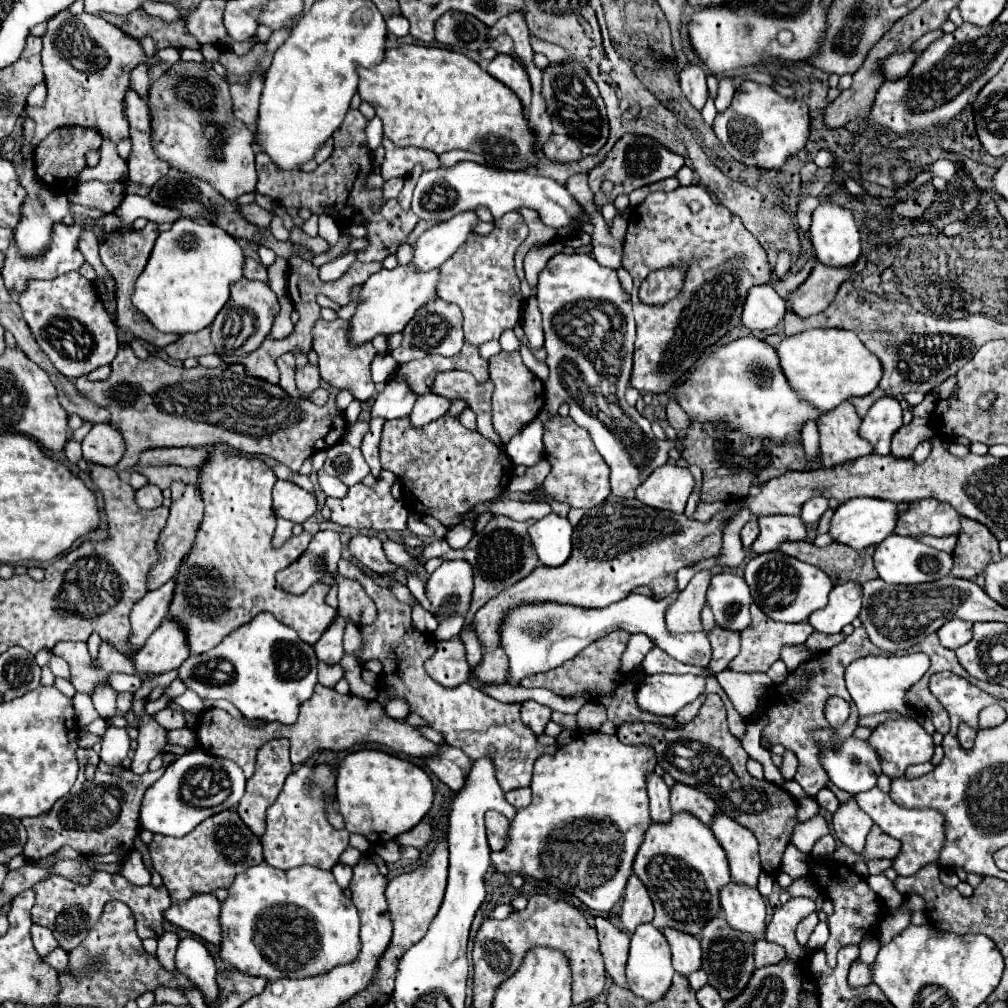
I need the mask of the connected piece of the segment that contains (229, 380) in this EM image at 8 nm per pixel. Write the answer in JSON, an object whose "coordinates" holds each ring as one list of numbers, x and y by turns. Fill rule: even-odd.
{"coordinates":[[122,346,118,356,114,358,114,368,108,380,90,382,86,376,74,380,74,386,94,400,98,406,108,408,112,418,112,426,118,428,126,440,126,454,122,462,116,466,116,472,122,472,134,466,140,454,148,448,168,448,168,446,212,446,226,444,234,450,240,450,250,456,268,456,276,462,288,466,292,472,298,472,302,462,310,458,318,450,328,450,338,444,346,434,346,418,344,412,336,408,336,394,330,392,330,398,324,406,316,406,310,400,300,400,288,396,280,386,274,386,266,380,258,380,246,374,234,374,230,368,180,368,164,362,158,356,150,356,148,360,138,360,132,350]]}

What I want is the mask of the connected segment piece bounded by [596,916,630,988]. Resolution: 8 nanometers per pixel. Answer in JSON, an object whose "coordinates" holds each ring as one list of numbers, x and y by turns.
{"coordinates":[[596,916,596,930,598,930,598,940,600,940,600,952,604,956,604,966,610,978,622,986,628,988,626,984,626,958,628,958,628,934,620,932,616,926,612,926,608,920]]}

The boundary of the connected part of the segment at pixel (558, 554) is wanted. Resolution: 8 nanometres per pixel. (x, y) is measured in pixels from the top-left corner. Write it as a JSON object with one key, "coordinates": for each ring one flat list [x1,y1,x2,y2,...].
{"coordinates":[[550,514,528,528,542,566,562,566,572,552,572,526,566,518]]}

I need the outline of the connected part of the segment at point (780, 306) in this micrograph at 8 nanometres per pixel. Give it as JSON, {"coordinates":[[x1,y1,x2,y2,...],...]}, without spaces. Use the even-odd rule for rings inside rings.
{"coordinates":[[770,284,748,290,742,310,742,324,750,330,772,330,786,314,786,302]]}

